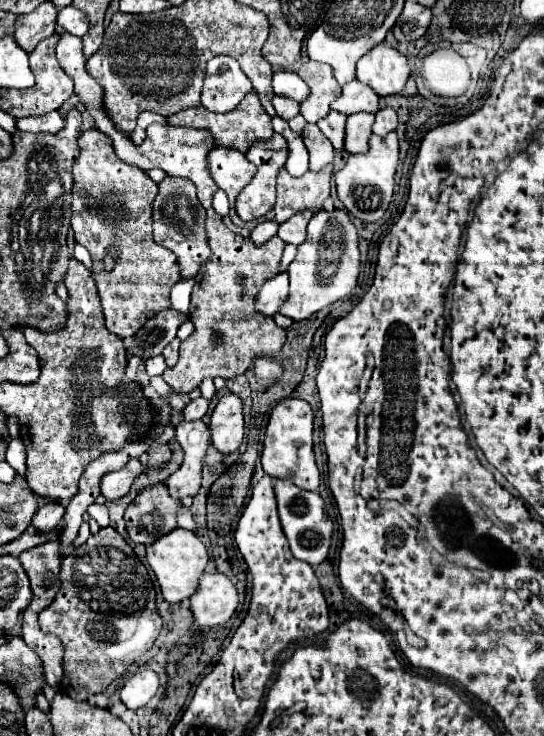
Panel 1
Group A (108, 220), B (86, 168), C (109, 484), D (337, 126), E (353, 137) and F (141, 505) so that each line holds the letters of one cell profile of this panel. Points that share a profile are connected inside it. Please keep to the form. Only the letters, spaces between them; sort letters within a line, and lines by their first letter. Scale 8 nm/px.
A B
C
D
E
F

